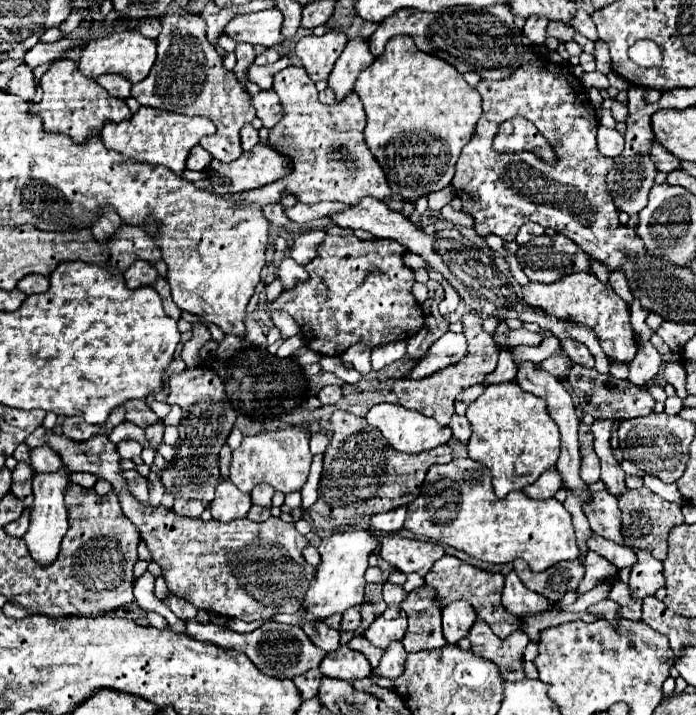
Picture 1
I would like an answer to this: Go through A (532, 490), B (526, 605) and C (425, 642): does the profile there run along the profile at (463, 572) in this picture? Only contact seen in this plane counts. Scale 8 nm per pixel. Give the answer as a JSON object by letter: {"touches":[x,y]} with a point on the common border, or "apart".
{"A":"apart","B":{"touches":[503,605]},"C":{"touches":[431,586]}}

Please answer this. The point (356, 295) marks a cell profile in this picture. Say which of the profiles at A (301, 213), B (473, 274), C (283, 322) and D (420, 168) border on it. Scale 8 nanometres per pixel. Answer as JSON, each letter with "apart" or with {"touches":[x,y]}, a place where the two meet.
{"A":"apart","B":{"touches":[393,240]},"C":{"touches":[290,315]},"D":"apart"}

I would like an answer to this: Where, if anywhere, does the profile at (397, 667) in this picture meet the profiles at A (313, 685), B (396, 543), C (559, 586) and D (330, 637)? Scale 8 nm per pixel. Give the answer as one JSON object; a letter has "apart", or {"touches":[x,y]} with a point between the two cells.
{"A":"apart","B":"apart","C":"apart","D":"apart"}

